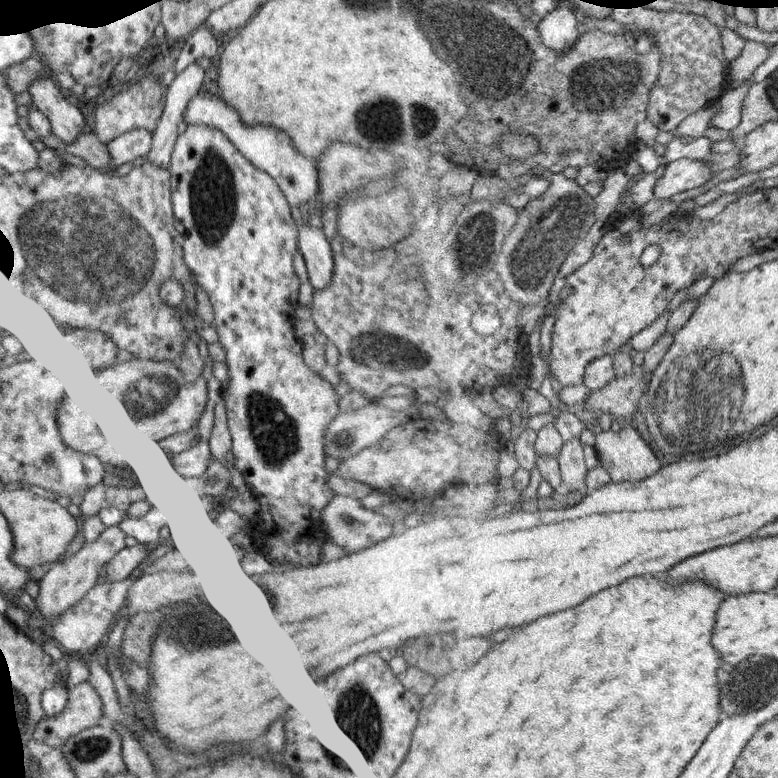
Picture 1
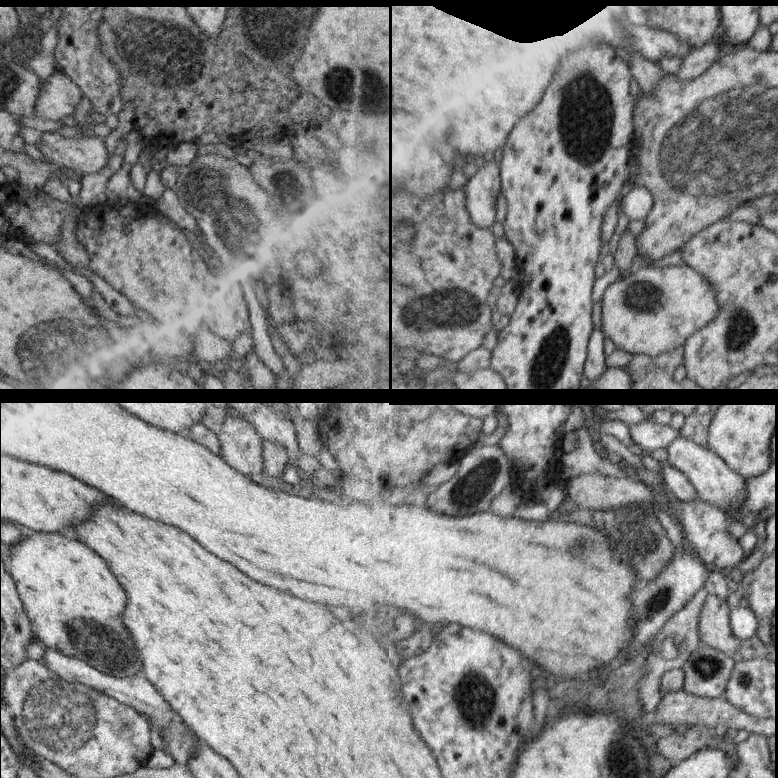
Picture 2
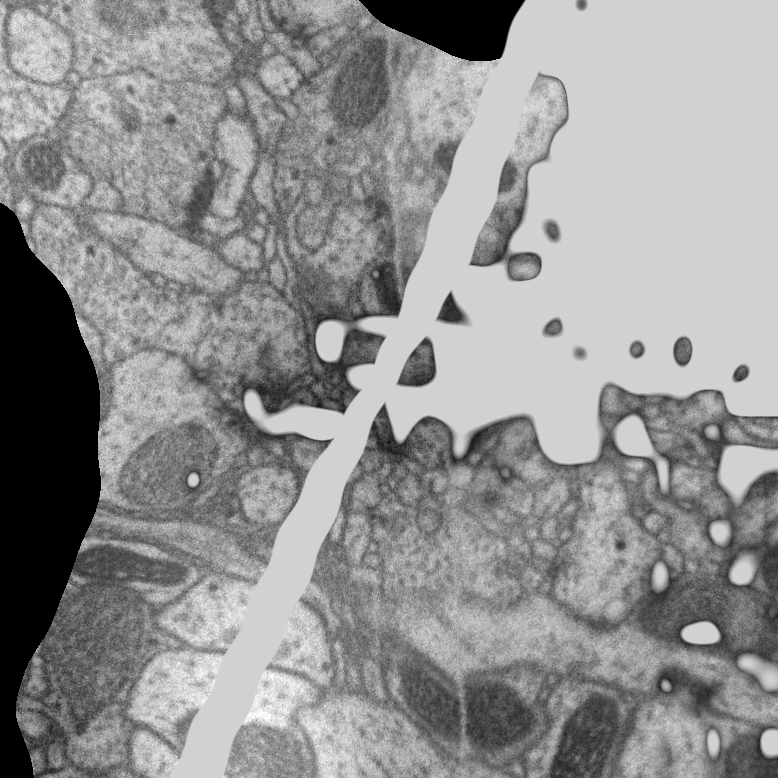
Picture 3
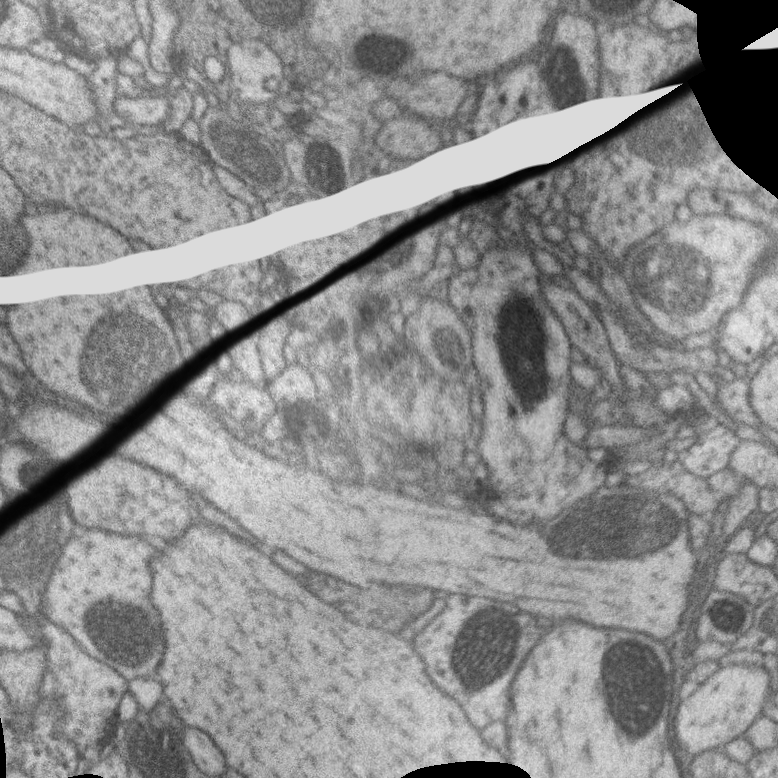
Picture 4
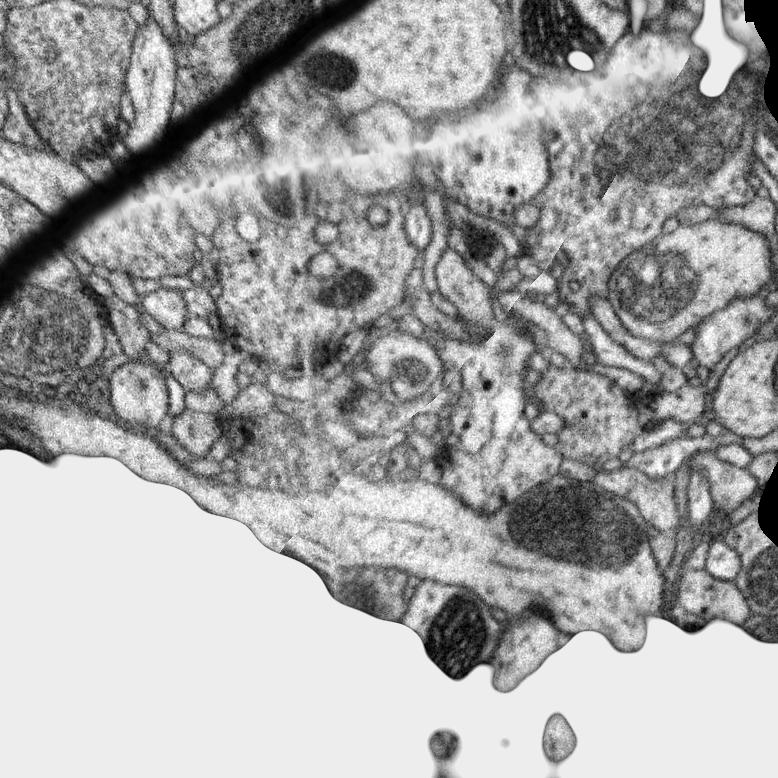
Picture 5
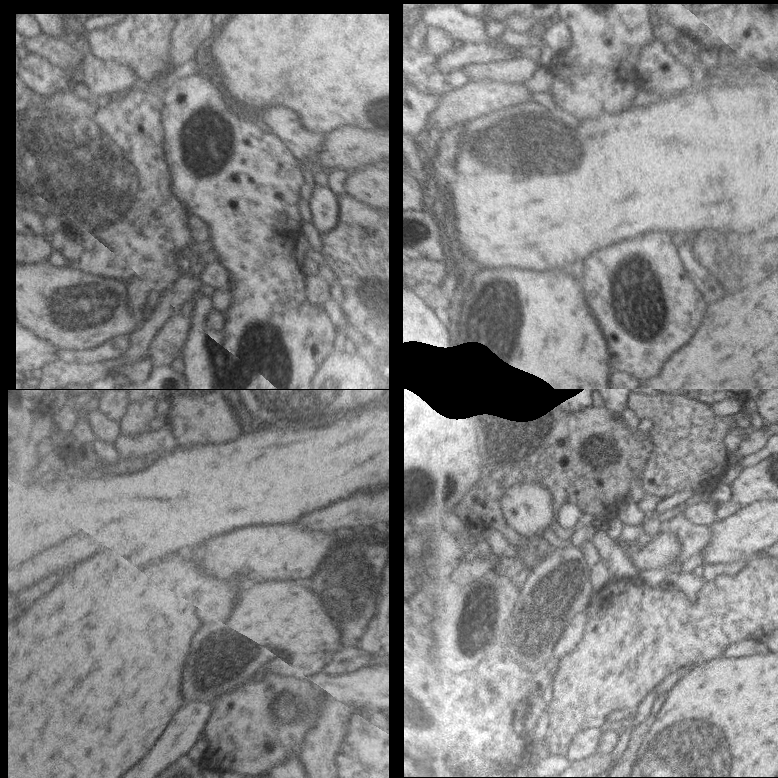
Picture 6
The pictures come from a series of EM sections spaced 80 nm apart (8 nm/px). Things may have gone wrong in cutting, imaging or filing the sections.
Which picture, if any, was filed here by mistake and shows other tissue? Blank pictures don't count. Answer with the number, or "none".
none

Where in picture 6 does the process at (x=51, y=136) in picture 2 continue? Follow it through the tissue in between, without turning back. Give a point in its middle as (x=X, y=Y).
(x=663, y=551)

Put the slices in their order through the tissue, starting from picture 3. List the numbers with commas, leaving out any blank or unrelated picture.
3, 5, 4, 6, 1, 2

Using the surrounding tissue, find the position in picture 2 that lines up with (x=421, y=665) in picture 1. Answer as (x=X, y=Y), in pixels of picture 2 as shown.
(x=400, y=639)

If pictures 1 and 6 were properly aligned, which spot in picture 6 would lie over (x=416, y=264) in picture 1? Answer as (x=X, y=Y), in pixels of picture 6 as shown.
(x=431, y=624)

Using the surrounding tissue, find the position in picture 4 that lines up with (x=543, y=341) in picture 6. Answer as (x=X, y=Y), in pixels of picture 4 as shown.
(x=582, y=697)

